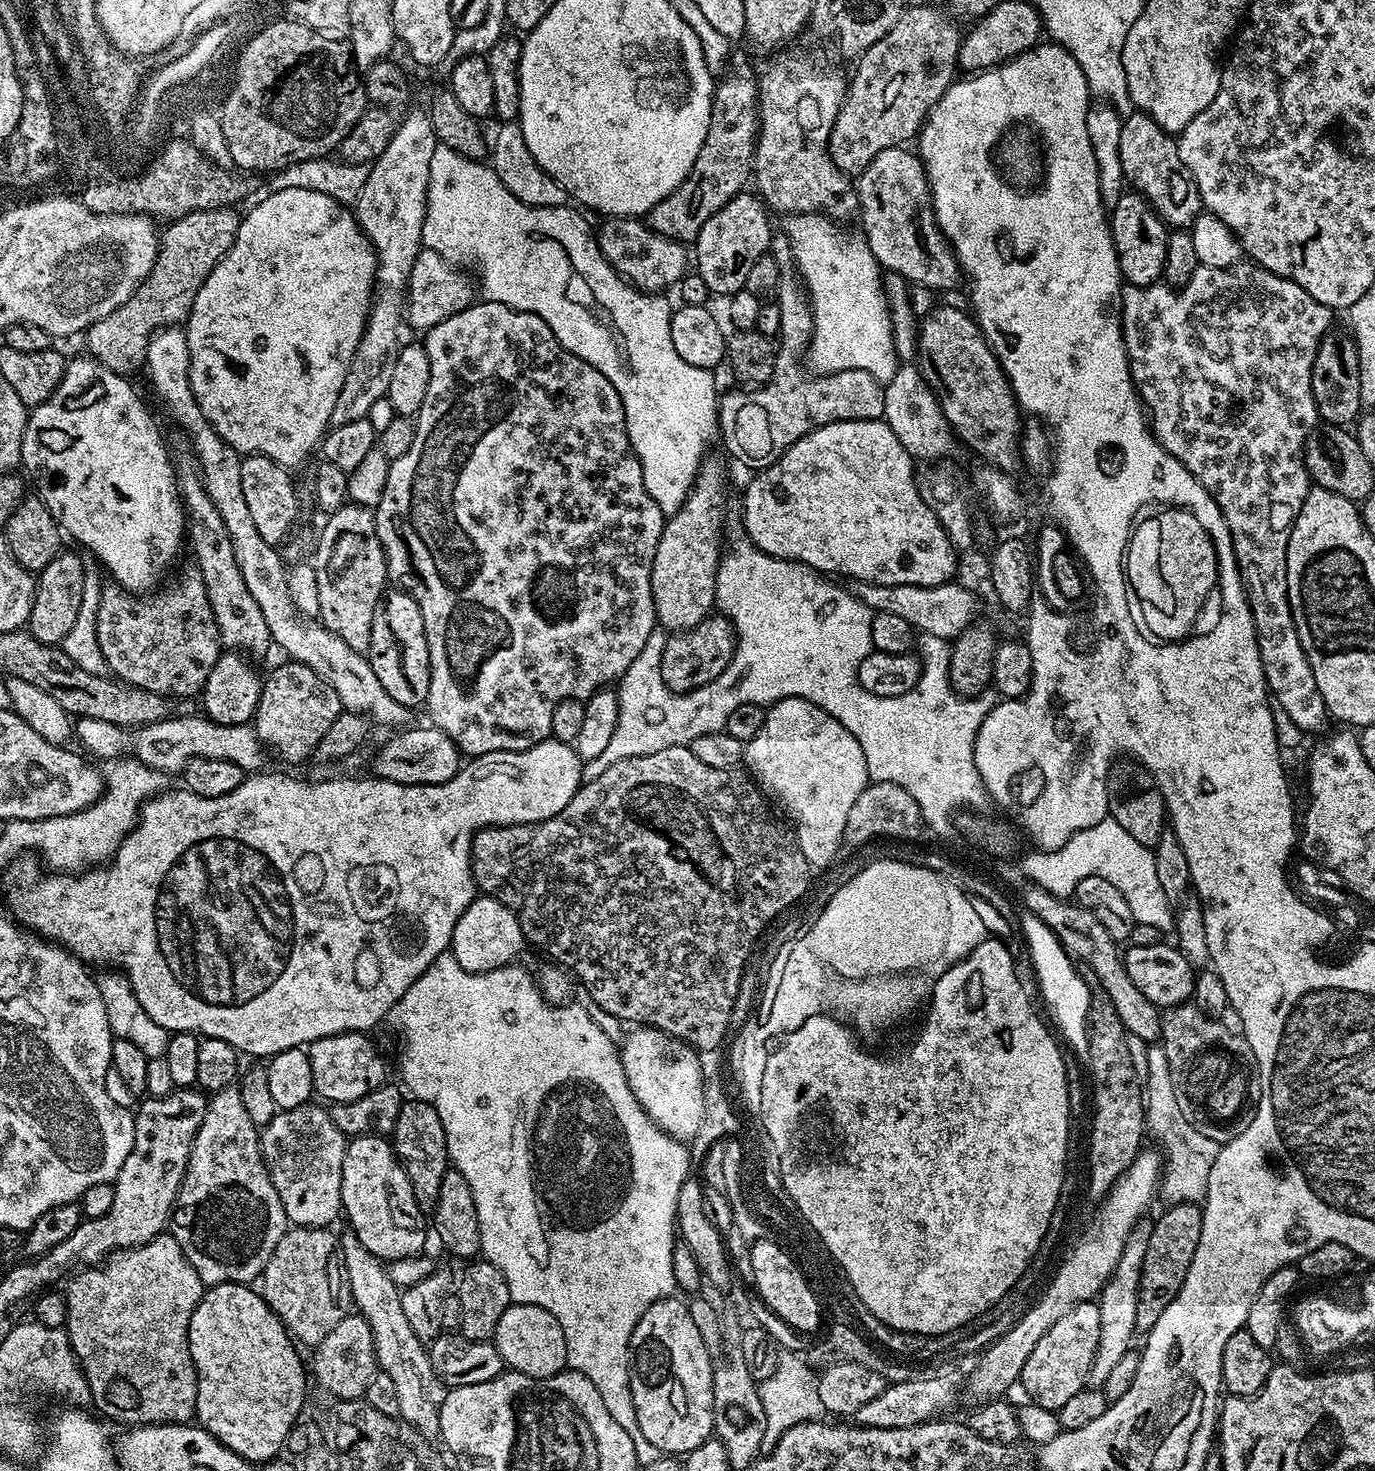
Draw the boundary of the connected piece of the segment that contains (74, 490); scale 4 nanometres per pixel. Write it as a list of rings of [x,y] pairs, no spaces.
[[[91,358],[84,360],[67,361],[62,382],[53,392],[49,400],[43,400],[41,404],[31,409],[28,425],[24,427],[24,440],[20,443],[20,458],[22,468],[25,473],[32,472],[36,479],[35,491],[41,500],[50,510],[50,514],[55,518],[65,533],[68,532],[84,548],[89,548],[98,559],[104,563],[103,571],[109,572],[111,579],[119,584],[126,592],[133,594],[144,594],[156,584],[156,579],[164,572],[164,567],[175,558],[180,552],[180,539],[186,536],[186,509],[182,503],[180,486],[174,460],[168,457],[168,448],[164,445],[164,436],[160,433],[160,428],[156,425],[156,420],[152,417],[152,412],[140,401],[140,396],[128,385],[129,381],[117,372],[111,372],[106,366],[102,366]]]

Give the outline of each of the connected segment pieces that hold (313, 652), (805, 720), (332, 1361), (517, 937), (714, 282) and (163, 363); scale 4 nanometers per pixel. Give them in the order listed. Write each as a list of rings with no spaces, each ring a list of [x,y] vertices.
[[[226,524],[226,530],[234,546],[234,558],[238,558],[238,570],[242,570],[242,578],[246,578],[246,590],[250,590],[250,594],[254,594],[254,602],[262,606],[262,618],[266,618],[266,626],[270,626],[273,645],[288,655],[285,657],[297,664],[310,666],[314,674],[325,680],[338,694],[341,709],[359,712],[375,723],[376,720],[380,724],[402,723],[406,709],[394,702],[386,690],[382,690],[382,682],[378,682],[378,674],[374,674],[367,655],[346,646],[346,642],[342,642],[323,624],[309,622],[297,612],[288,593],[286,565],[276,553],[279,551],[267,544],[254,524]]]
[[[791,696],[782,698],[765,711],[762,730],[758,730],[753,740],[747,741],[743,759],[756,771],[755,779],[759,787],[769,797],[777,796],[784,803],[789,816],[787,819],[795,825],[796,840],[809,865],[826,867],[835,858],[836,851],[842,848],[850,806],[854,806],[858,794],[862,794],[862,790],[870,783],[866,758],[862,754],[862,746],[858,746],[858,738],[854,738],[854,734],[850,734],[850,730],[846,730],[838,718],[826,714],[826,710],[814,702]]]
[[[345,1314],[342,1322],[322,1338],[320,1344],[315,1345],[316,1357],[310,1360],[310,1372],[316,1380],[329,1392],[336,1396],[340,1402],[356,1402],[361,1399],[370,1382],[370,1378],[378,1371],[376,1367],[376,1351],[374,1350],[374,1338],[368,1323],[359,1314]]]
[[[483,894],[477,895],[462,918],[458,918],[450,943],[452,956],[468,972],[489,972],[505,968],[517,959],[516,955],[523,948],[526,948],[526,941],[516,913],[494,897]]]
[[[745,190],[730,198],[730,202],[726,202],[726,206],[722,206],[722,210],[718,210],[718,214],[714,214],[714,218],[710,218],[696,235],[694,271],[700,275],[702,282],[706,282],[713,297],[729,298],[743,289],[754,262],[769,251],[772,228],[768,225],[767,214],[764,213],[765,205],[759,195],[751,196],[750,192]]]
[[[173,326],[161,328],[155,332],[148,347],[146,373],[152,379],[152,388],[158,399],[164,403],[166,411],[172,415],[172,420],[185,432],[192,436],[192,448],[196,451],[194,460],[197,465],[202,462],[212,462],[212,442],[219,434],[212,429],[212,423],[202,414],[196,401],[194,390],[190,386],[190,350],[188,349],[188,334],[183,327]]]

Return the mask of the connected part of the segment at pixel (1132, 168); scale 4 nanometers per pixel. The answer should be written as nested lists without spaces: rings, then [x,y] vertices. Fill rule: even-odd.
[[[1139,110],[1123,117],[1122,138],[1118,138],[1118,154],[1122,158],[1124,179],[1155,208],[1168,226],[1188,226],[1202,212],[1200,195],[1183,162],[1180,161],[1177,137],[1164,132],[1152,116]]]

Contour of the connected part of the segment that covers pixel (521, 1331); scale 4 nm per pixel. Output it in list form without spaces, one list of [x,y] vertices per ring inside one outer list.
[[[510,1304],[497,1315],[492,1342],[505,1365],[519,1375],[534,1377],[556,1376],[565,1371],[568,1362],[566,1338],[561,1323],[554,1314],[540,1306]]]

